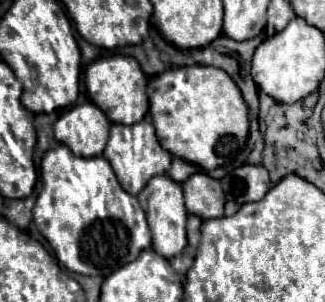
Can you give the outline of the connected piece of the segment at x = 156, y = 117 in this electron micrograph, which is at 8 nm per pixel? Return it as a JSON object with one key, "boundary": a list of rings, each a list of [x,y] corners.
{"boundary":[[[170,67],[150,79],[148,97],[156,137],[168,153],[210,171],[228,165],[244,149],[248,137],[248,105],[236,83],[218,67]]]}

